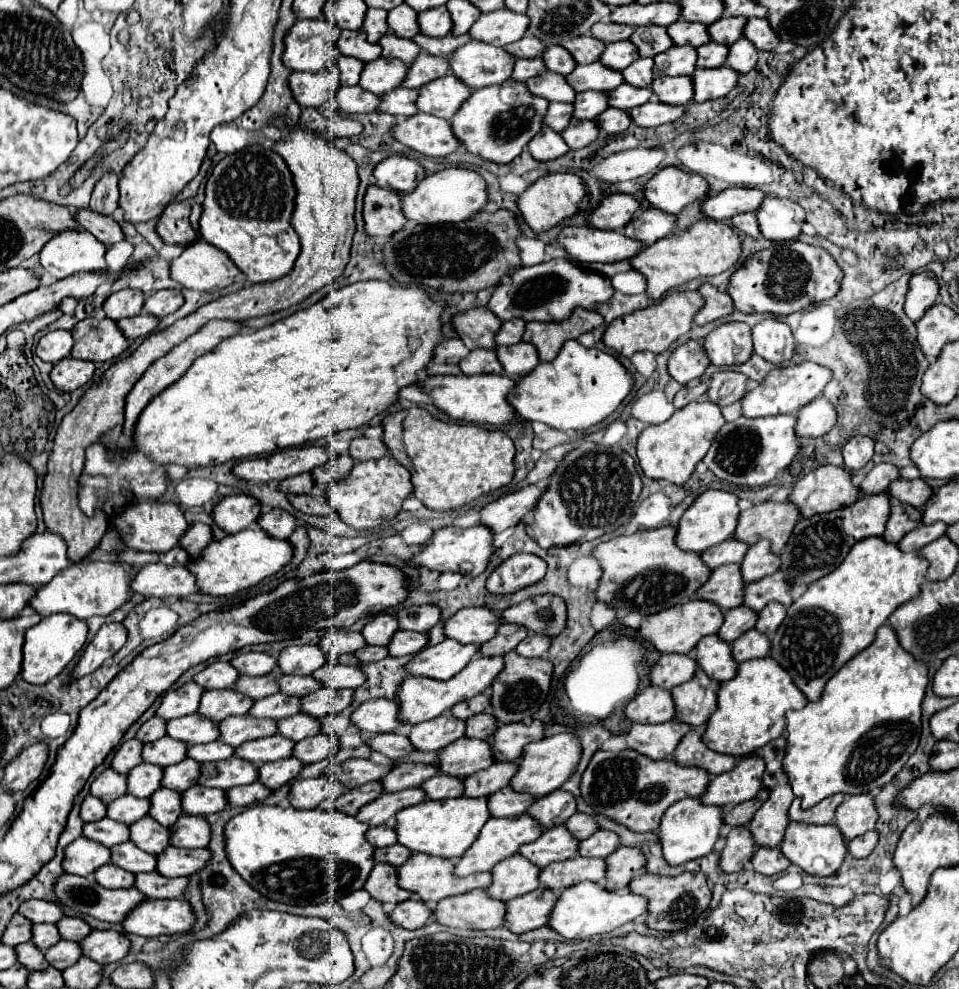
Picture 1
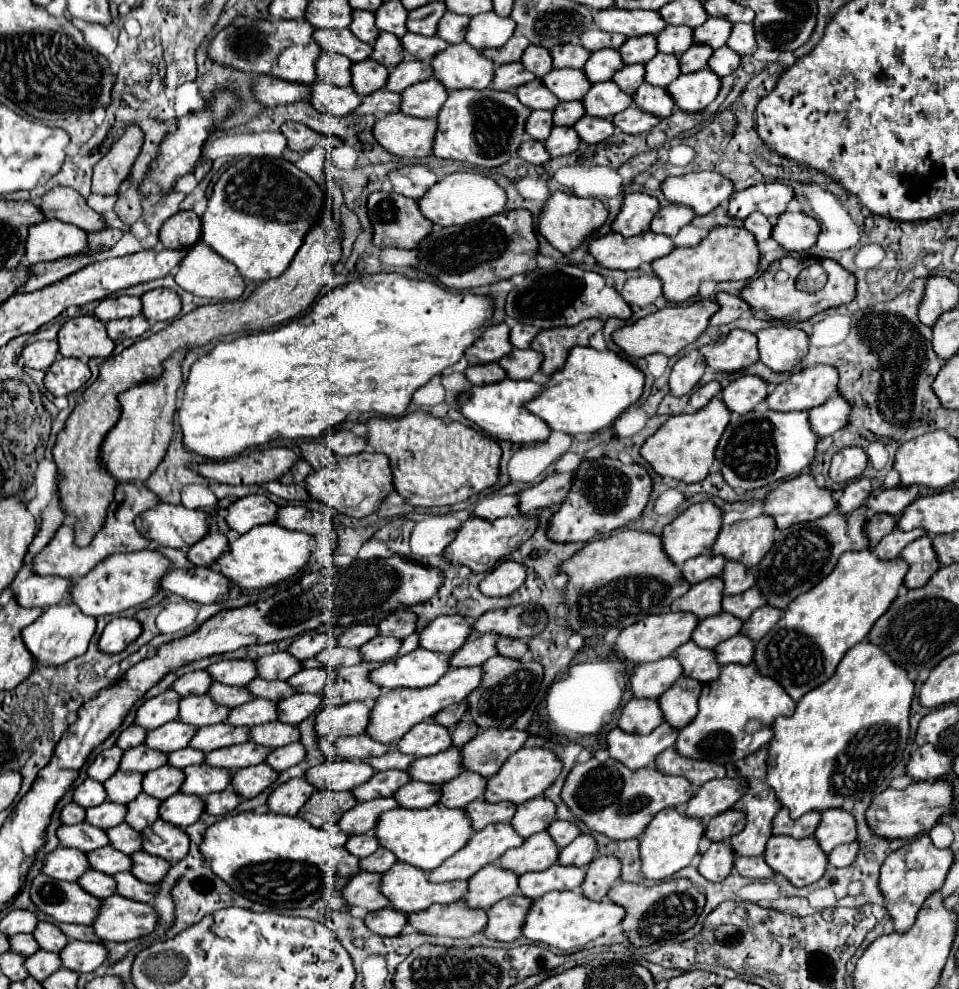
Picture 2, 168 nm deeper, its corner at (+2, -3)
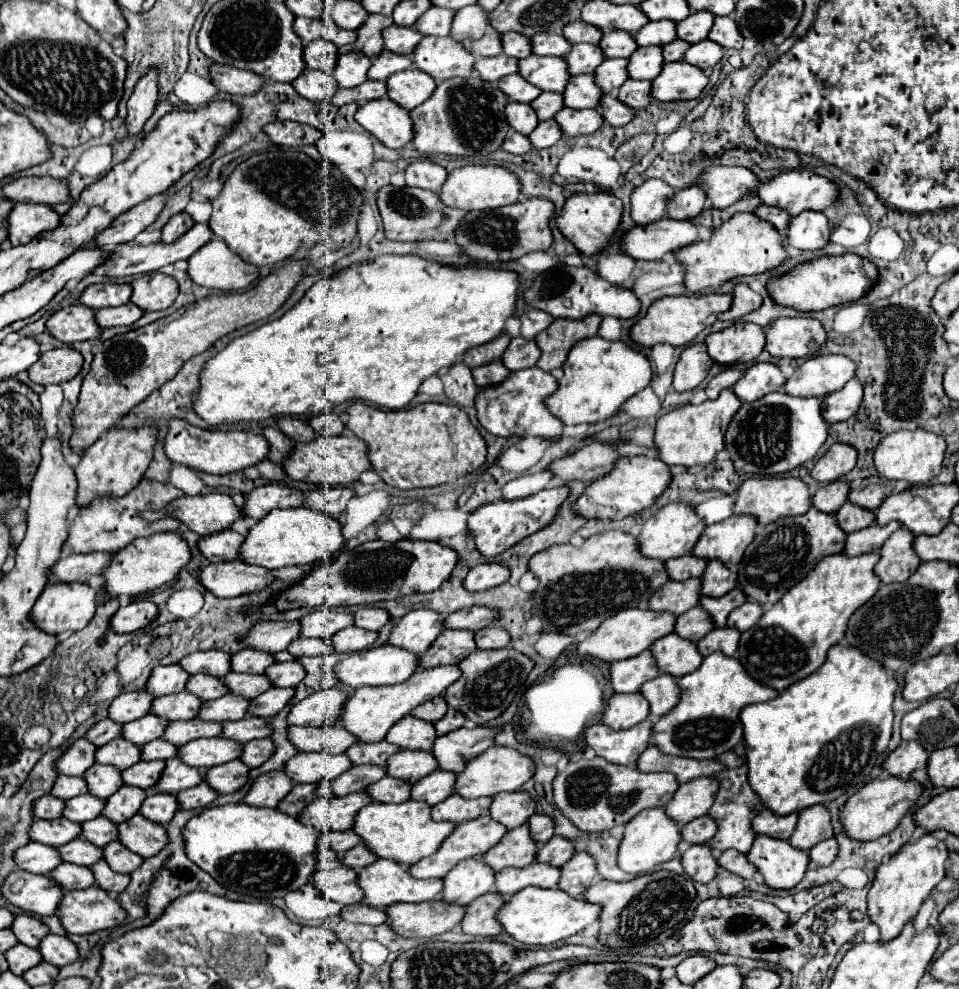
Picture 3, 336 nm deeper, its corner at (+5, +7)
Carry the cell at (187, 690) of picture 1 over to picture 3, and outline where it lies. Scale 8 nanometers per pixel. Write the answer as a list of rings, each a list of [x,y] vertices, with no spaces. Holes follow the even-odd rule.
[[[131,692],[117,696],[109,706],[109,718],[117,724],[127,724],[131,720],[137,720],[145,714],[149,714],[153,696],[149,692]]]

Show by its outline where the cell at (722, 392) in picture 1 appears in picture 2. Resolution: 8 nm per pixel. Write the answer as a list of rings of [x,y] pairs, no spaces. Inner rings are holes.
[[[746,374],[746,376],[732,380],[728,386],[724,386],[720,392],[720,398],[728,404],[730,412],[746,414],[758,402],[762,402],[766,398],[766,394],[768,394],[766,382],[758,376]]]

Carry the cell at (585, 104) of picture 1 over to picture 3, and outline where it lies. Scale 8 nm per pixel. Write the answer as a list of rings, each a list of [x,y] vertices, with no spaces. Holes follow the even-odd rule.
[[[541,92],[541,96],[531,102],[531,106],[539,120],[549,120],[563,108],[563,96],[557,92]]]

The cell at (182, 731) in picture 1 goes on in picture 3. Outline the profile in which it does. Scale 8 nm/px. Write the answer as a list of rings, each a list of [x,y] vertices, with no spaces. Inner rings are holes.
[[[147,714],[147,716],[143,716],[143,718],[135,720],[135,722],[125,724],[121,728],[121,736],[125,740],[137,744],[137,746],[143,746],[143,744],[147,744],[151,740],[161,738],[161,734],[165,732],[165,726],[167,726],[165,718],[159,718],[155,714]]]

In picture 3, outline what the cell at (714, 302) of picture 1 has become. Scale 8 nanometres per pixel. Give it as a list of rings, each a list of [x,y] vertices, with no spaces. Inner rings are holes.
[[[737,284],[735,292],[733,292],[733,304],[727,312],[723,312],[723,316],[719,320],[737,320],[753,310],[757,310],[761,306],[763,296],[753,292],[747,284]]]

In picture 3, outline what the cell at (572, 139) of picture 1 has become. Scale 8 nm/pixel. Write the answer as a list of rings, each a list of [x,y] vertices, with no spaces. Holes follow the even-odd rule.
[[[555,120],[539,122],[539,126],[529,134],[529,142],[535,148],[549,148],[555,142],[559,142],[559,138],[561,138],[561,128]]]

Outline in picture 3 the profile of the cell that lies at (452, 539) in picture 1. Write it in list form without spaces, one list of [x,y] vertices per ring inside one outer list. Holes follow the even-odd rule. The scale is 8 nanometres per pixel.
[[[559,486],[559,488],[541,490],[541,492],[527,496],[527,498],[499,500],[499,502],[491,502],[491,504],[477,508],[467,520],[469,532],[475,536],[477,550],[483,556],[491,558],[491,556],[501,554],[505,548],[511,548],[513,544],[521,542],[523,538],[543,530],[545,526],[549,526],[555,520],[559,506],[567,500],[567,496],[569,496],[569,486]]]

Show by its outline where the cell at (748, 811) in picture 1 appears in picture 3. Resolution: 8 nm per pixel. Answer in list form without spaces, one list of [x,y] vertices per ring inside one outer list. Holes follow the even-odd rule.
[[[701,816],[681,828],[681,838],[689,844],[709,844],[709,840],[715,836],[717,824],[709,816]]]

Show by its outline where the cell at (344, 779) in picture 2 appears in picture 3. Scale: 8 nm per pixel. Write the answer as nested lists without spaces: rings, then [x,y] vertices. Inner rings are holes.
[[[297,752],[297,756],[293,756],[285,764],[283,772],[289,774],[293,782],[317,784],[321,780],[337,778],[339,774],[349,770],[349,766],[351,760],[345,754],[333,756],[329,752]]]

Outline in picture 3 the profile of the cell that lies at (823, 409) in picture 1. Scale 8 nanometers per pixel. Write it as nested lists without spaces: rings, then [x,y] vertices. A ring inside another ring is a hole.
[[[853,378],[839,392],[833,392],[823,400],[823,418],[831,424],[849,420],[861,406],[861,400],[863,384],[857,378]]]

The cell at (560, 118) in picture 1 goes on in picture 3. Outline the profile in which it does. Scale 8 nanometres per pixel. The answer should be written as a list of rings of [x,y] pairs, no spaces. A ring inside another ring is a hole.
[[[509,102],[505,106],[505,118],[509,120],[509,126],[515,132],[521,132],[525,136],[529,136],[539,124],[533,108],[529,104],[519,104],[519,102]]]

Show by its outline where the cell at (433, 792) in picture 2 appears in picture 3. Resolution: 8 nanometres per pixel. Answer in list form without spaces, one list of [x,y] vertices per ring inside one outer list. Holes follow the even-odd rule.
[[[383,776],[379,782],[371,784],[365,792],[369,792],[369,796],[375,802],[407,802],[411,796],[411,784],[405,780],[397,780],[391,776]]]

